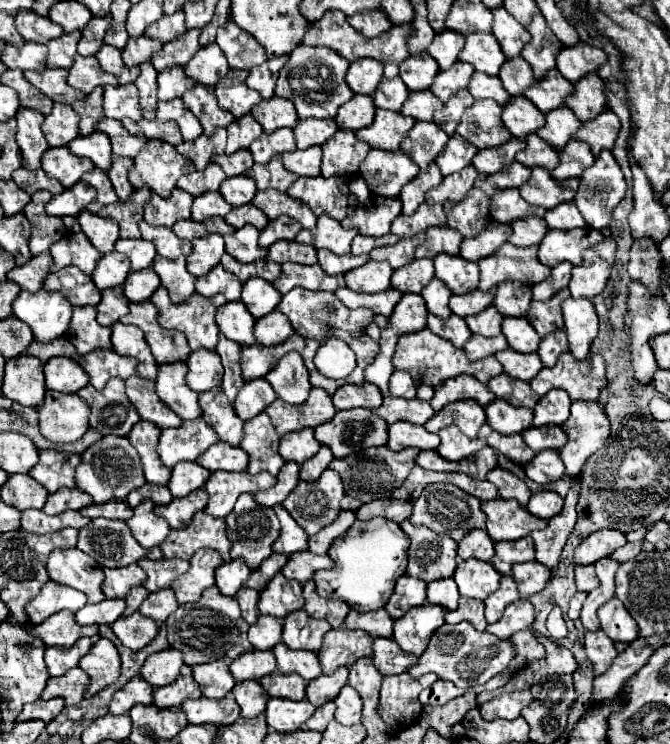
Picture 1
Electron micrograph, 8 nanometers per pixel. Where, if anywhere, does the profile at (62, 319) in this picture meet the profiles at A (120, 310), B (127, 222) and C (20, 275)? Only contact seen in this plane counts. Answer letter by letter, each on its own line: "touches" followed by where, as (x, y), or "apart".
A: apart
B: apart
C: touches (32, 291)

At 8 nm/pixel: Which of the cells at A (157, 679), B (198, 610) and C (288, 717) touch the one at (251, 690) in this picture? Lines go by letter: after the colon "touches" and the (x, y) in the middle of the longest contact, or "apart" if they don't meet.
A: apart
B: apart
C: touches (266, 704)

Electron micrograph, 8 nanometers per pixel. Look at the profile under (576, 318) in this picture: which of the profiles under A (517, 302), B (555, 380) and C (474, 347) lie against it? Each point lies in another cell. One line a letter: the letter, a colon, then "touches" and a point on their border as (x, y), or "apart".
A: apart
B: touches (578, 359)
C: apart

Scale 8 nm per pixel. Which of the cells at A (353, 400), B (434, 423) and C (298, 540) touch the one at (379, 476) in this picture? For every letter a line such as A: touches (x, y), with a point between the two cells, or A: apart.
A: apart
B: apart
C: apart

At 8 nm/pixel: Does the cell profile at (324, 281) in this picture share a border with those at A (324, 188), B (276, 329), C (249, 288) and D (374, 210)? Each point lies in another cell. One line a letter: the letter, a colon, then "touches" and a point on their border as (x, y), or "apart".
A: apart
B: apart
C: touches (276, 289)
D: apart

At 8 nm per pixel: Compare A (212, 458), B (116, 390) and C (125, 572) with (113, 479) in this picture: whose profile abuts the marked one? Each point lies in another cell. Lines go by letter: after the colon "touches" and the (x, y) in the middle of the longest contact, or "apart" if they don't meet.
A: apart
B: touches (115, 435)
C: apart

